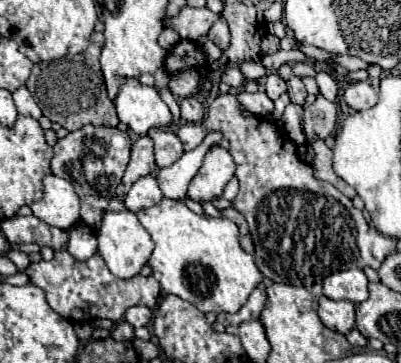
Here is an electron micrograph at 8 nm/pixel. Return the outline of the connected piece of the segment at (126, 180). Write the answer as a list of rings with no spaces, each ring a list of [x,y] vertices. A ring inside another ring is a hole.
[[[141,136],[135,144],[133,144],[133,150],[131,150],[131,160],[127,164],[127,170],[125,170],[125,176],[121,180],[121,184],[117,186],[117,192],[115,192],[115,198],[123,200],[127,190],[131,188],[131,184],[135,180],[139,180],[141,176],[147,176],[155,170],[155,156],[153,156],[153,140],[149,136]]]

